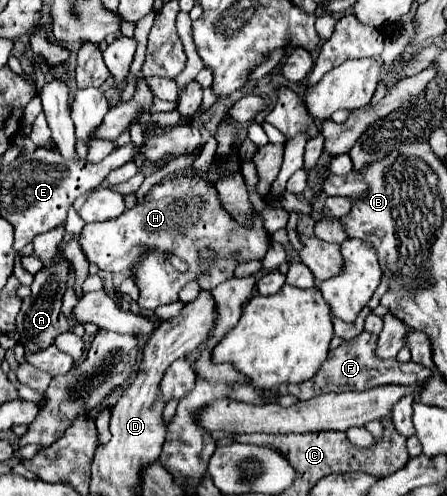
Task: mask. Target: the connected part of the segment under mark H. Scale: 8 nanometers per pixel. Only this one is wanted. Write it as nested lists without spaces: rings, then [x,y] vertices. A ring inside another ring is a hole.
[[[174,175],[166,181],[156,183],[140,203],[136,203],[132,209],[124,211],[120,217],[110,219],[110,221],[100,221],[100,223],[88,223],[80,233],[80,243],[82,249],[88,257],[90,263],[98,265],[98,269],[102,271],[128,271],[130,267],[134,269],[134,279],[136,285],[140,289],[140,297],[138,297],[138,305],[140,309],[148,309],[154,311],[160,305],[178,301],[178,293],[180,289],[190,283],[196,281],[200,271],[200,249],[212,249],[216,245],[216,253],[222,253],[224,257],[236,257],[238,263],[246,263],[246,261],[262,261],[268,245],[270,245],[270,235],[264,227],[264,219],[262,215],[252,209],[252,225],[242,225],[234,219],[234,215],[224,209],[216,187],[206,181],[206,177],[194,177],[194,175]],[[166,253],[178,255],[180,259],[184,259],[188,263],[188,273],[178,273],[174,271],[172,263],[164,257]]]

